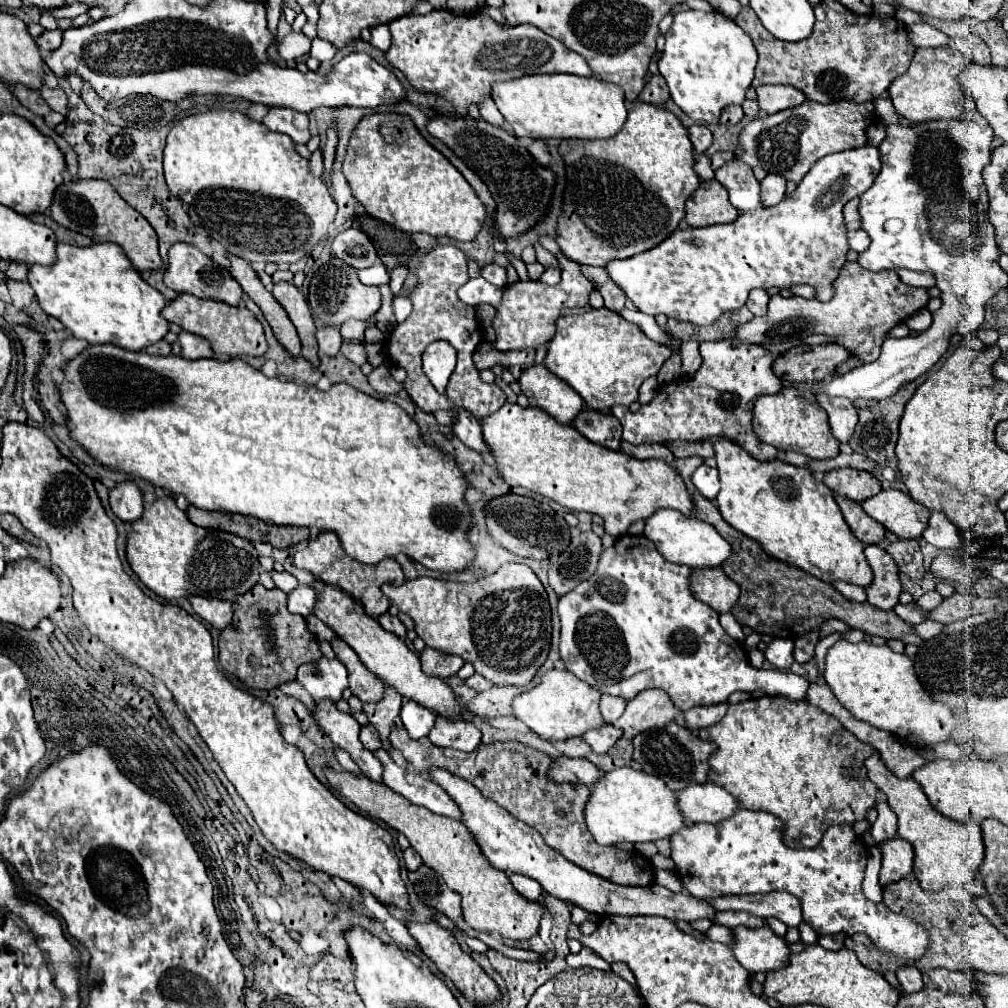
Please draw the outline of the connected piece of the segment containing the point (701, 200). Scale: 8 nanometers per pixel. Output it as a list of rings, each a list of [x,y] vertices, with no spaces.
[[[703,180],[699,188],[685,200],[685,220],[689,226],[711,226],[729,224],[739,212],[729,204],[729,196],[717,180]]]

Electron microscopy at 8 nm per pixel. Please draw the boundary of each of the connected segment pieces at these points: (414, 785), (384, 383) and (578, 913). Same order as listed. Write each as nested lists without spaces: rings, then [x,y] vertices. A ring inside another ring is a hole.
[[[379,748],[373,754],[383,764],[383,784],[385,786],[403,794],[409,802],[417,806],[425,806],[433,814],[449,816],[455,820],[461,818],[457,804],[453,804],[453,800],[447,796],[447,792],[439,784],[423,778],[421,774],[415,774],[415,772],[409,774],[405,768],[399,768],[383,748]]]
[[[383,364],[373,368],[373,372],[367,376],[369,384],[379,392],[379,394],[397,394],[403,390],[401,382],[395,382],[389,368],[385,368]]]
[[[575,906],[571,911],[571,921],[577,926],[588,920],[598,923],[599,919],[600,917],[597,914],[590,913],[578,906]]]

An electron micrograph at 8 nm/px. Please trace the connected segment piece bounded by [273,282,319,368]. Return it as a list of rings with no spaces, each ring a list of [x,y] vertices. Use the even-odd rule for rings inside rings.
[[[279,282],[273,288],[275,300],[287,310],[291,322],[295,324],[299,338],[301,338],[301,356],[313,366],[319,366],[317,358],[317,340],[315,340],[315,322],[311,316],[311,310],[303,298],[303,294],[291,284],[291,282]]]

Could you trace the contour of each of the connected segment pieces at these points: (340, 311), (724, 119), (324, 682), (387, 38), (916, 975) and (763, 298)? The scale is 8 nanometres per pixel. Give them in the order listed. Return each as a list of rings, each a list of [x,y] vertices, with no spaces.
[[[331,258],[323,264],[311,278],[309,286],[309,306],[317,318],[321,318],[327,326],[341,326],[345,320],[369,320],[381,306],[381,294],[377,286],[365,286],[357,270],[345,264],[339,258]]]
[[[729,106],[729,108],[723,108],[723,112],[721,112],[721,124],[725,124],[725,126],[737,124],[741,118],[743,118],[741,106]]]
[[[321,658],[317,662],[303,664],[297,672],[297,680],[313,696],[313,700],[331,698],[337,702],[343,690],[349,686],[347,668],[337,658]]]
[[[377,26],[371,30],[371,40],[369,40],[373,46],[377,46],[379,50],[387,50],[391,46],[391,34],[389,34],[389,28],[387,26]]]
[[[899,966],[895,976],[897,976],[905,994],[913,994],[913,992],[919,992],[923,988],[921,972],[917,970],[917,966]]]
[[[753,290],[753,292],[749,292],[747,308],[751,310],[753,316],[765,316],[767,302],[769,302],[769,294],[765,290]]]

